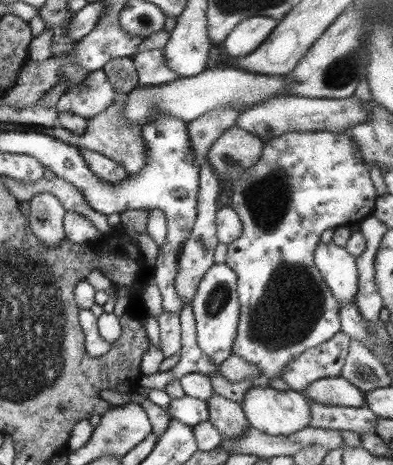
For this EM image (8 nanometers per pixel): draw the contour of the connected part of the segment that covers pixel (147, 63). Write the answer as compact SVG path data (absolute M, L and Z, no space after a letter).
M162 49L140 51L131 56L136 71L136 82L140 87L154 87L176 80L174 71L162 60Z

